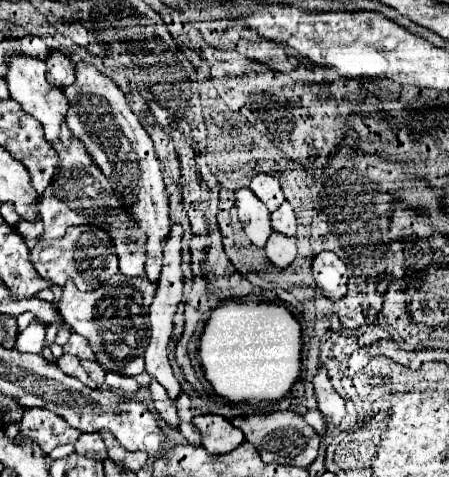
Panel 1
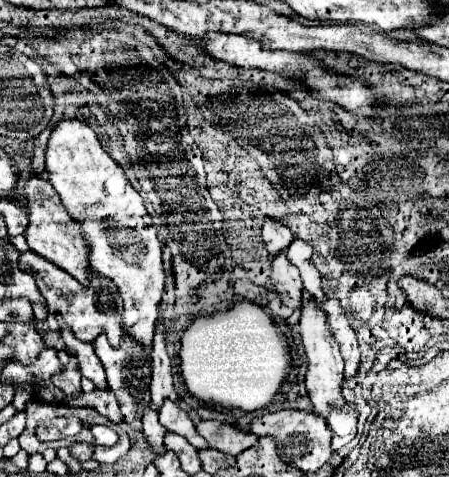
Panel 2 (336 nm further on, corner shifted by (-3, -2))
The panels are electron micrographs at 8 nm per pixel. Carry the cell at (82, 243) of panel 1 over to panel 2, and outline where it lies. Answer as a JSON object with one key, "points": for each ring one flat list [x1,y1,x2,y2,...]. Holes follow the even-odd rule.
{"points":[[25,252,19,256,19,264,23,266,23,270,31,270,35,274,35,280,39,282,39,290,47,300,47,306,51,312,61,312,69,324,69,328,73,330,73,334,79,340,85,342,93,342,97,338,97,334,105,332,109,342,113,346,119,346,121,336,123,336,123,328,121,328,121,314,123,314,123,300,119,290,115,290,115,282,111,278,103,278,101,274,87,270,89,276,89,286,77,282,71,274,67,274,65,270,61,270,59,266,55,266,53,262,49,262,47,258,35,254,35,252]]}

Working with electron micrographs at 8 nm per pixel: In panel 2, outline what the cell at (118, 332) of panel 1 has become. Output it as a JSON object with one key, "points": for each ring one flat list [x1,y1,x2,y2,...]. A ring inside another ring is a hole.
{"points":[[99,334,95,338,95,354,99,356,105,372,107,372,107,384,117,396,117,402,121,406,121,414,125,422,133,426,133,430,141,430,141,414,143,406,149,404,149,384,151,384,151,358,145,358,145,348,135,340,123,334,123,342,115,348,109,344,105,334]]}

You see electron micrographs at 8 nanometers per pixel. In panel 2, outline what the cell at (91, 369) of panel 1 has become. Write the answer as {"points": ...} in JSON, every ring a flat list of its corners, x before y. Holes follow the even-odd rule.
{"points":[[95,388,93,392,83,394,81,396,81,406,87,406,87,408,97,410,99,414,107,416,115,424,121,422,119,404,117,404,117,400,115,400,115,396,113,396,113,392,109,388]]}

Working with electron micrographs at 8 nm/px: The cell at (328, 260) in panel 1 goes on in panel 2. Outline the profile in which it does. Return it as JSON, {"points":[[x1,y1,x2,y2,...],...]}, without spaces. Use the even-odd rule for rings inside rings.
{"points":[[337,298,325,300,323,308,329,316,331,332,337,340,341,356,345,360,345,380,353,380,357,376,357,368,359,368,359,344,357,344,355,330,351,328,351,324,347,320,347,312,343,310,343,306,339,304]]}

